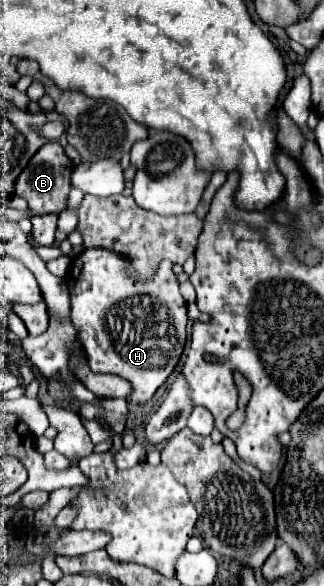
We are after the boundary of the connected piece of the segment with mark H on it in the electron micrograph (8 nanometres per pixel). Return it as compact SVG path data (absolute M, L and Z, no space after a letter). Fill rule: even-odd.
M84 249L72 259L66 275L70 289L70 319L78 331L78 341L94 373L112 373L132 383L130 403L146 403L176 367L186 343L186 301L178 291L178 281L170 261L162 261L158 273L148 283L132 283L126 271L128 261L106 249ZM148 295L150 301L142 297ZM112 307L112 335L108 313ZM140 321L140 327L138 327Z

